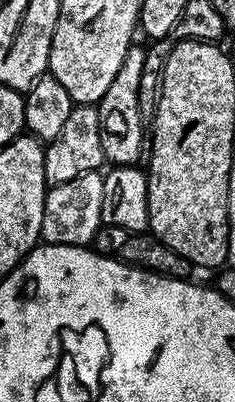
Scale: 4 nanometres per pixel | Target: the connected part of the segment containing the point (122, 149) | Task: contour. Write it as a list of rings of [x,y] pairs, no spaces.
[[[134,45],[129,48],[127,57],[123,57],[123,65],[119,65],[119,73],[115,73],[115,81],[111,81],[107,93],[103,93],[95,105],[99,113],[99,141],[103,145],[103,153],[110,164],[118,167],[134,166],[147,147],[147,127],[141,124],[143,108],[139,101],[145,52],[144,46]]]

